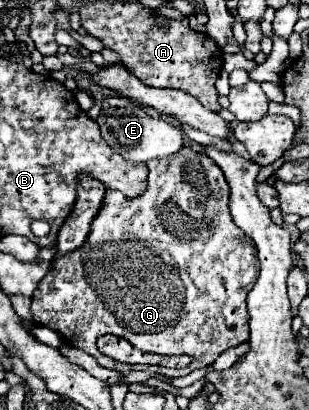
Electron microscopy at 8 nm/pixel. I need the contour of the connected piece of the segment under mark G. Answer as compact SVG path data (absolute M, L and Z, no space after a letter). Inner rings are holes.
M183 148L169 158L147 162L147 166L149 166L149 180L147 180L147 190L141 196L125 198L123 194L117 194L113 190L105 192L105 206L101 206L101 214L97 214L97 218L93 220L93 230L89 234L89 238L85 240L85 246L81 246L81 250L75 250L75 254L65 254L65 258L57 256L57 262L53 262L53 270L49 270L49 274L41 280L37 294L33 294L31 312L33 312L37 324L59 332L63 336L63 340L67 340L71 346L77 346L77 348L85 350L87 354L95 356L95 360L105 368L117 368L119 364L113 362L113 358L109 358L97 350L97 338L103 334L123 336L125 340L129 340L135 348L139 348L143 352L193 356L193 366L185 366L181 370L161 372L169 378L175 378L175 376L185 376L185 374L189 374L201 366L213 364L217 360L217 356L223 354L227 348L249 340L249 314L247 314L247 302L245 300L247 300L249 288L257 280L257 254L255 254L253 240L245 238L245 234L241 234L241 230L237 230L235 222L231 220L227 180L223 176L221 168L209 156L195 152L191 148Z

